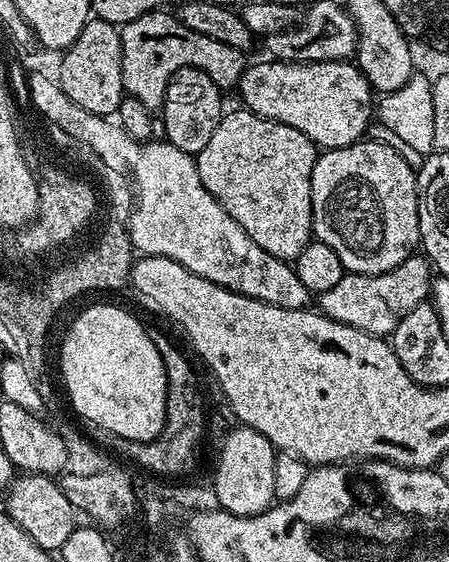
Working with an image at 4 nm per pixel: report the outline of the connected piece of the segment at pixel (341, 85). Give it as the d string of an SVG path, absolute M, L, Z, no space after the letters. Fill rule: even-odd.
M265 58L262 64L250 63L241 76L239 93L246 109L268 120L291 126L317 145L318 149L345 148L366 135L369 119L375 116L375 93L356 63L343 60L290 62Z

